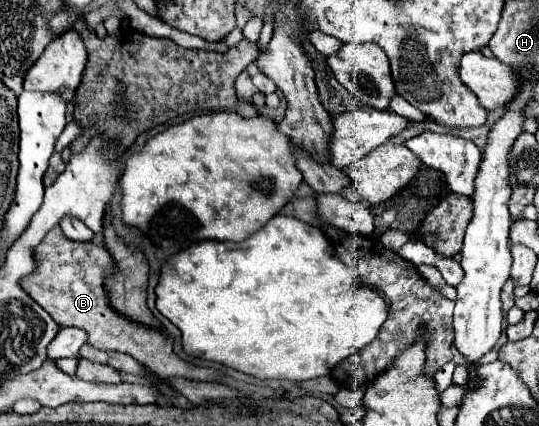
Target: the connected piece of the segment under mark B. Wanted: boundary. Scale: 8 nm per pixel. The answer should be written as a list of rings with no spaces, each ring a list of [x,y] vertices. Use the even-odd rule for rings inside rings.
[[[56,226],[48,236],[44,236],[40,248],[36,248],[36,268],[20,280],[20,286],[24,286],[28,296],[38,302],[58,326],[82,328],[88,334],[88,344],[94,348],[130,354],[162,378],[182,376],[188,380],[212,382],[220,376],[212,368],[198,368],[178,358],[172,350],[172,338],[160,330],[144,328],[114,312],[104,290],[104,278],[108,272],[112,272],[112,256],[104,246],[96,242],[72,242],[60,232],[60,226]]]

